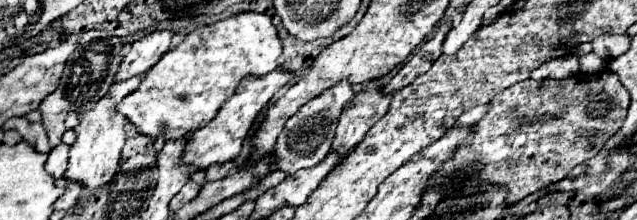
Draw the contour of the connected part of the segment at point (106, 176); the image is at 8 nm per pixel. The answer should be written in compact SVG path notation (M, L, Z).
M141 76L139 78L127 78L127 82L113 82L109 92L87 112L79 112L79 126L75 128L77 132L77 140L69 150L69 164L67 164L67 172L65 178L69 180L77 180L81 182L87 190L83 192L81 198L91 196L91 192L103 184L107 184L113 176L115 170L119 168L119 160L121 160L121 150L125 144L125 136L127 136L127 118L123 118L123 114L117 112L117 102L133 92L139 84L141 84Z

